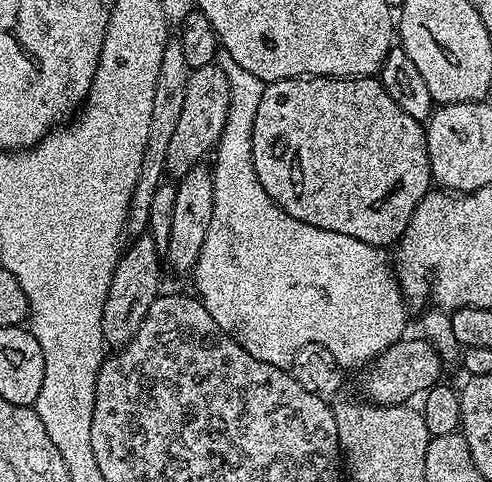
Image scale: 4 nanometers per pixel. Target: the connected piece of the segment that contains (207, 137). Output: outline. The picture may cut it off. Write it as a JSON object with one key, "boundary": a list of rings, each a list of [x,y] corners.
{"boundary":[[[218,63],[201,66],[190,73],[185,86],[185,98],[182,103],[181,115],[173,138],[170,139],[169,150],[165,153],[166,175],[178,178],[189,174],[193,166],[204,163],[203,155],[216,147],[229,115],[230,86],[225,73]]]}

